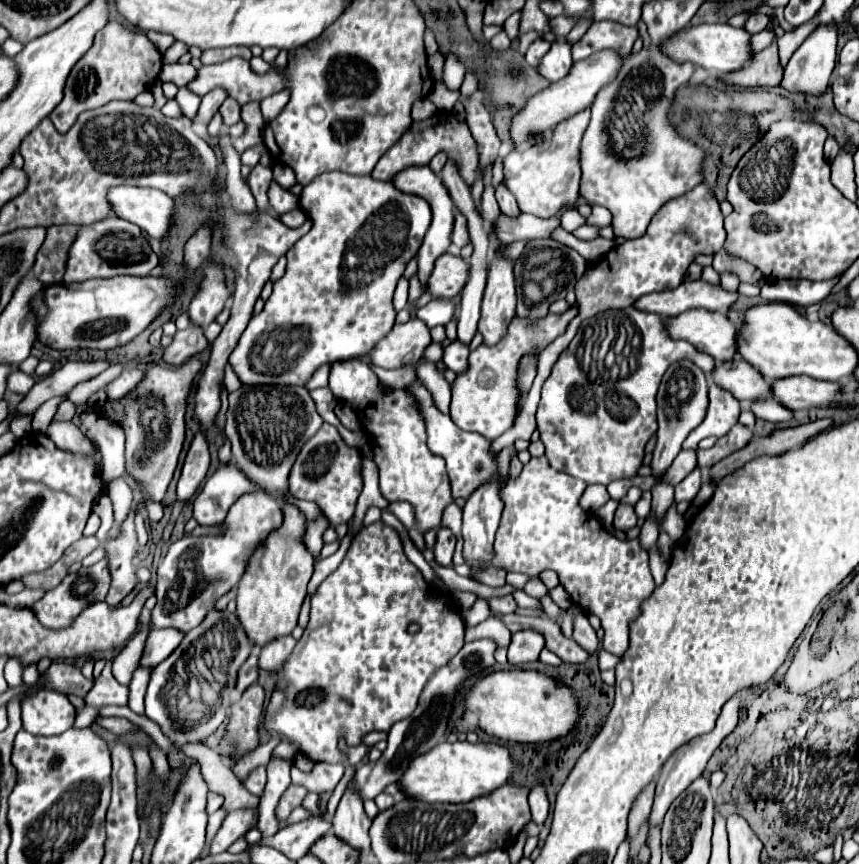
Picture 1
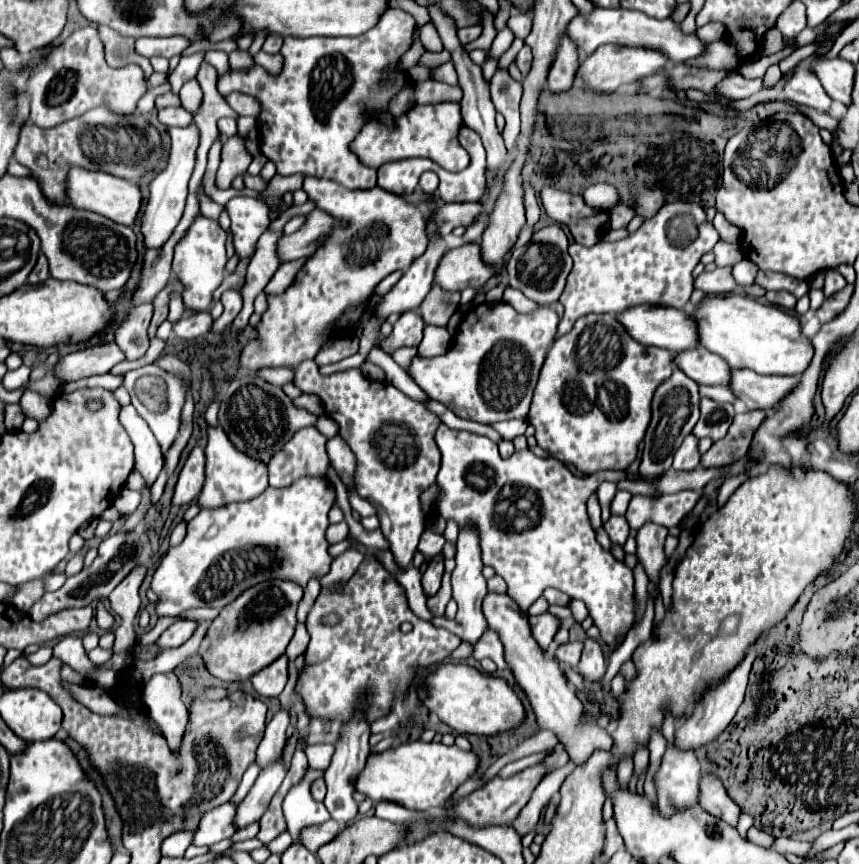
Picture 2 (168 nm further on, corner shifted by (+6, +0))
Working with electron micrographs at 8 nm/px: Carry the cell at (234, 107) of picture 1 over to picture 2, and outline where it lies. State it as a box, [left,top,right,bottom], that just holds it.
[217,117,237,137]

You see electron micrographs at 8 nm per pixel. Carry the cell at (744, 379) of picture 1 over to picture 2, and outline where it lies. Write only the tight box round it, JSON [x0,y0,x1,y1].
[675,347,731,385]

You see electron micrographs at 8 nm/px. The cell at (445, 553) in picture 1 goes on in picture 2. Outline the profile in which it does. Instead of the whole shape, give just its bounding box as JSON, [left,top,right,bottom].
[423,553,443,595]

